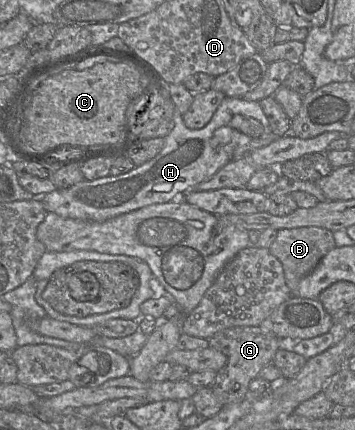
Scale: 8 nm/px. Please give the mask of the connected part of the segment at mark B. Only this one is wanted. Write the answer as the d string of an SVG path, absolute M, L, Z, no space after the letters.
M300 227L278 230L269 251L281 262L286 284L293 295L301 279L309 275L335 247L333 232L330 230Z

